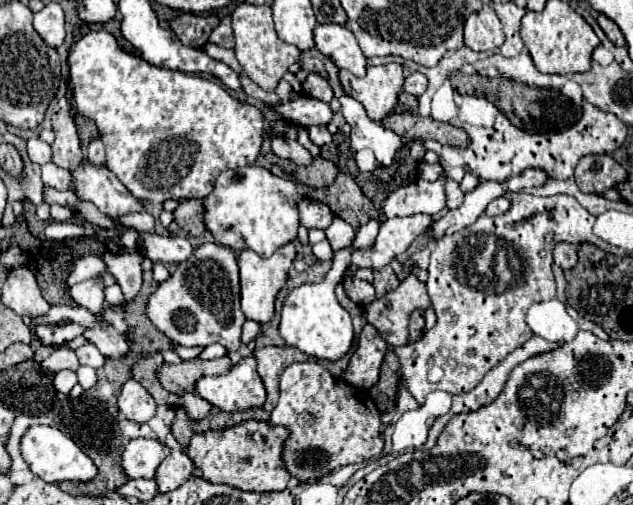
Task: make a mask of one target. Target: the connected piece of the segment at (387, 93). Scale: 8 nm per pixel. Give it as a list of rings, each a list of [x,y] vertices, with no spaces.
[[[385,64],[369,66],[365,78],[357,78],[349,70],[341,70],[339,80],[345,94],[361,102],[371,120],[381,122],[395,110],[405,76],[401,64]]]

